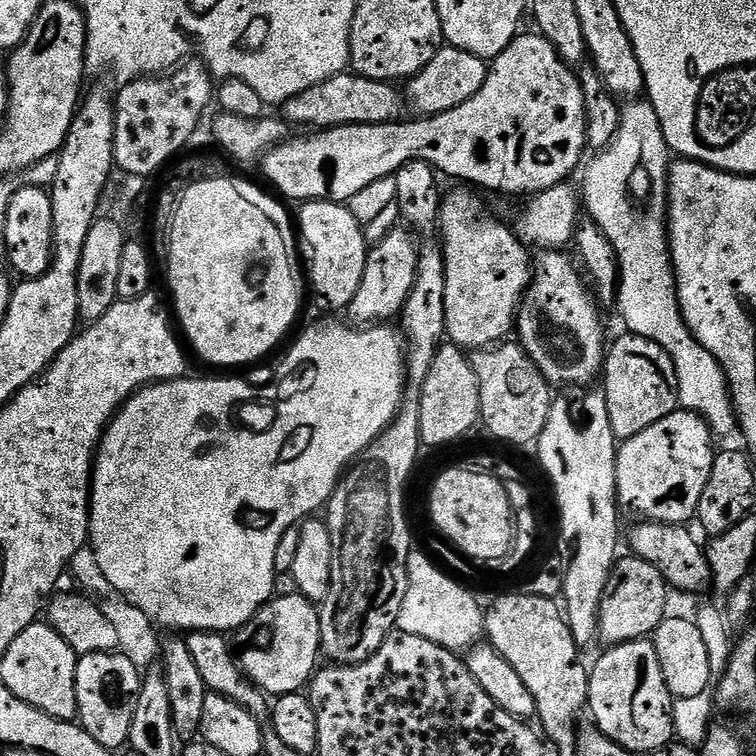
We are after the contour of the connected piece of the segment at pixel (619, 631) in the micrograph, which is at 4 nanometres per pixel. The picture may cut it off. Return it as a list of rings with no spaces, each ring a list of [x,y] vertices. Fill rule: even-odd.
[[[631,554],[626,558],[621,557],[613,569],[606,590],[606,608],[599,612],[599,637],[602,640],[604,638],[605,643],[613,645],[643,639],[655,633],[657,626],[666,616],[666,591],[668,585],[656,567]]]

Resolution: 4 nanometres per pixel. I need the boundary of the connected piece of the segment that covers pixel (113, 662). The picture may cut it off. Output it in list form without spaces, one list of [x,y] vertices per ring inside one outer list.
[[[119,651],[91,652],[77,659],[76,714],[80,727],[86,729],[94,742],[109,750],[128,744],[132,711],[141,683],[141,671],[121,656]]]

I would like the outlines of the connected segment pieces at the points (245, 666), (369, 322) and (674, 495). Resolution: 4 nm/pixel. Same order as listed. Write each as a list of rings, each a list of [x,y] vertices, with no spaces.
[[[299,594],[294,596],[276,596],[275,598],[269,600],[268,603],[263,604],[263,606],[256,611],[256,616],[254,618],[250,618],[248,622],[238,629],[235,633],[234,639],[236,639],[236,646],[234,642],[235,651],[240,651],[240,654],[238,653],[239,667],[245,676],[248,677],[250,683],[256,685],[261,692],[272,698],[278,696],[290,696],[299,693],[301,689],[303,689],[305,685],[311,681],[314,673],[317,671],[318,663],[316,664],[316,659],[319,661],[322,656],[320,651],[320,613],[317,605],[313,603],[313,601],[307,600],[305,596],[301,596]]]
[[[403,227],[388,232],[368,250],[366,266],[362,270],[362,282],[358,282],[358,294],[348,304],[346,316],[353,325],[372,326],[377,322],[388,322],[404,307],[404,302],[416,280],[416,258],[418,244],[412,241],[413,233]]]
[[[673,410],[666,418],[662,418],[658,422],[654,422],[654,426],[646,426],[646,430],[642,430],[642,434],[634,434],[628,440],[623,441],[616,449],[616,499],[621,505],[624,504],[628,508],[633,508],[637,512],[637,517],[644,520],[654,520],[662,524],[678,524],[681,526],[687,525],[696,514],[696,507],[702,498],[702,490],[706,490],[706,482],[710,478],[710,470],[712,469],[712,458],[714,455],[714,447],[712,448],[712,439],[708,426],[700,417],[692,412],[683,410]]]

